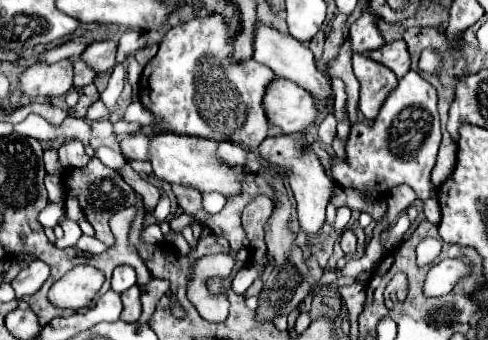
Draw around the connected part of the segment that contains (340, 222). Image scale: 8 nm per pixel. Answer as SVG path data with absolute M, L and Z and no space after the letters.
M340 207L337 210L335 221L332 223L332 226L335 230L342 230L346 227L351 218L351 210L346 207Z

